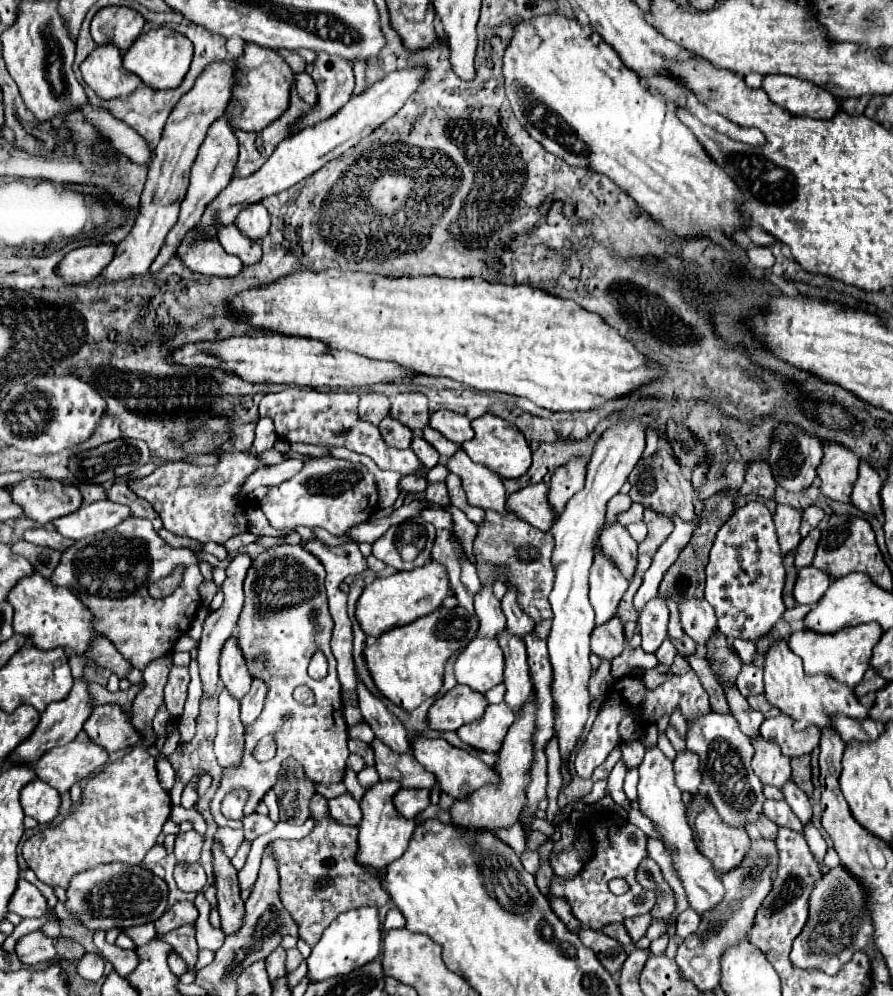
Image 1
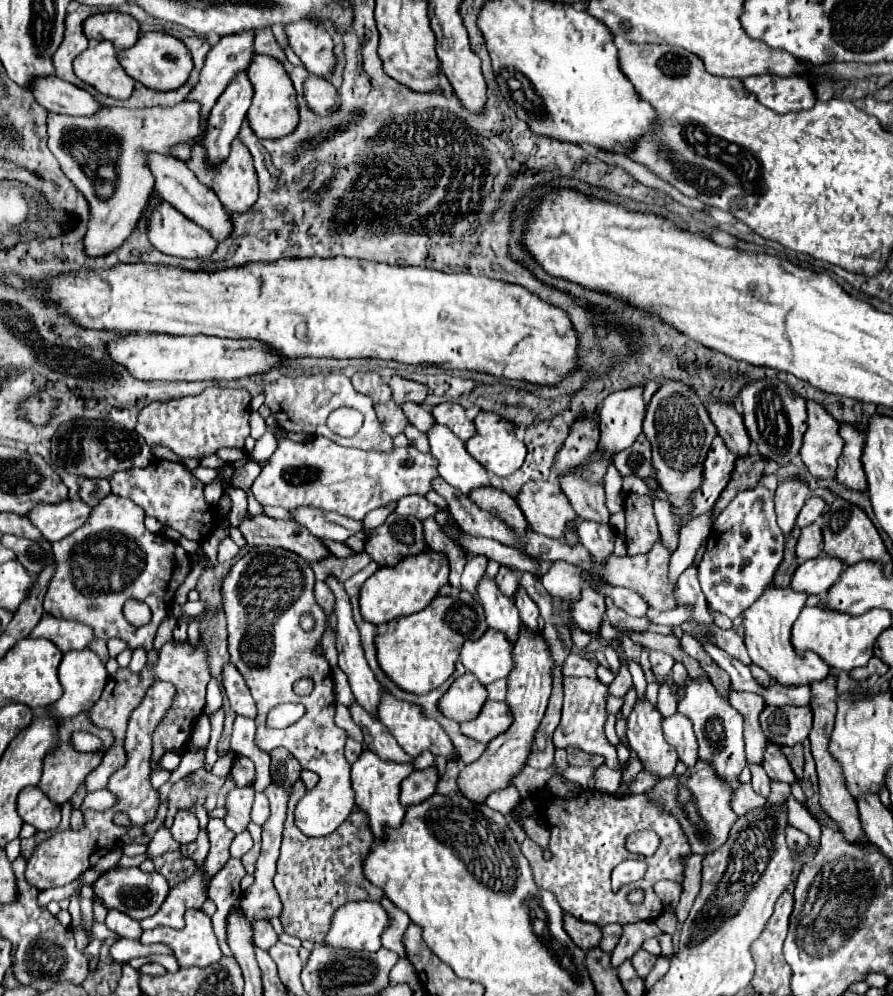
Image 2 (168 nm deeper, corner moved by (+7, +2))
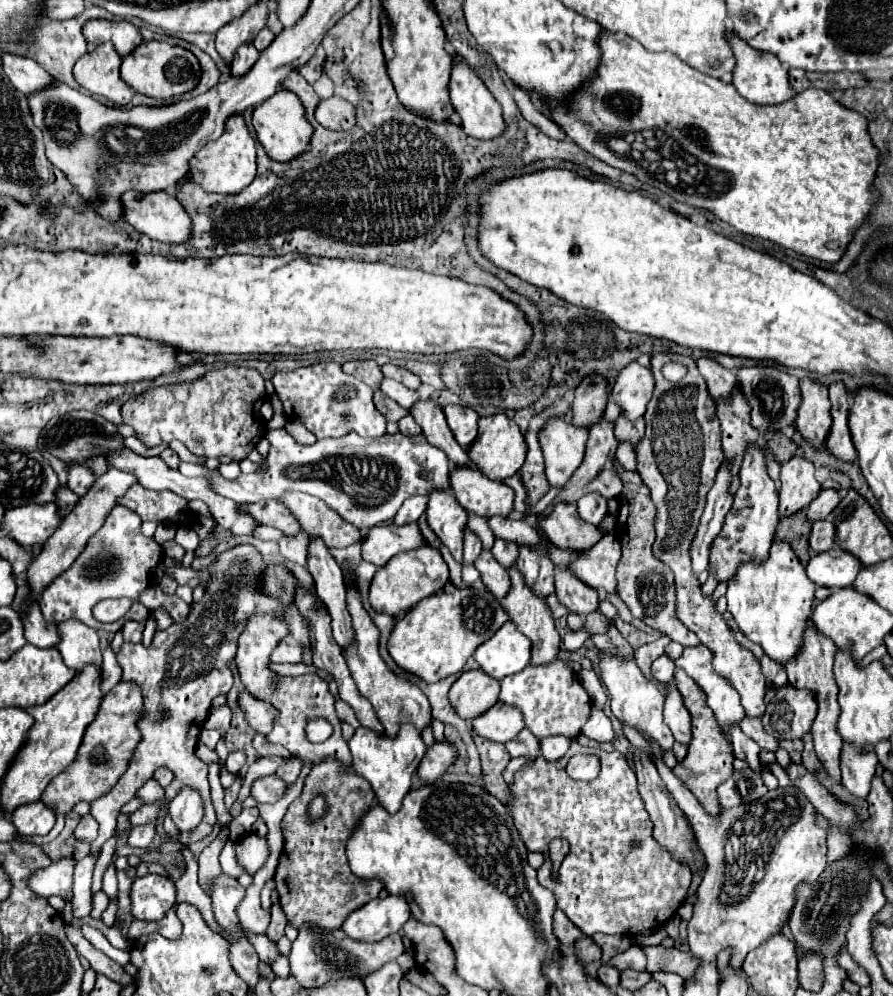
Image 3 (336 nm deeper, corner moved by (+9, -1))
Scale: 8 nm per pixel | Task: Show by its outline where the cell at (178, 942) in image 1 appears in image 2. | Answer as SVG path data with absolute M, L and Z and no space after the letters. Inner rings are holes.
M188 908L186 910L186 926L182 930L172 928L154 928L144 930L142 944L166 944L180 968L206 968L222 958L218 938L212 930L212 918L208 918L202 910Z

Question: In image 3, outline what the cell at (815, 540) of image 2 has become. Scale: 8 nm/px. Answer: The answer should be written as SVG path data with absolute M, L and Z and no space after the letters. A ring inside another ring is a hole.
M830 519L812 523L810 553L824 553L834 545L834 523Z

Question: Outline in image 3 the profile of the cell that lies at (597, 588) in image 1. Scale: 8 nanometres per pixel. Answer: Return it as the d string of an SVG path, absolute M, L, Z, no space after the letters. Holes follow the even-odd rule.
M588 493L582 499L578 499L578 513L584 521L592 523L594 527L600 529L602 535L606 535L606 531L600 527L600 523L608 515L608 509L606 509L606 499L600 493Z

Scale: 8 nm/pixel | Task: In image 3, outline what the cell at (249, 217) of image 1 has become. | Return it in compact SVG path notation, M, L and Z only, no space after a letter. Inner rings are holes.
M232 115L220 139L208 143L190 159L190 179L210 193L238 195L256 177L256 147L244 125L242 115Z

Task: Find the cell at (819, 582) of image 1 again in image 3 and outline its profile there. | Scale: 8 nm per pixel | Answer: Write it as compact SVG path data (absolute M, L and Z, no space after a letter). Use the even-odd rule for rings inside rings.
M834 545L830 551L810 557L806 565L806 575L820 587L842 589L842 587L848 587L856 579L860 569L862 565L854 555Z

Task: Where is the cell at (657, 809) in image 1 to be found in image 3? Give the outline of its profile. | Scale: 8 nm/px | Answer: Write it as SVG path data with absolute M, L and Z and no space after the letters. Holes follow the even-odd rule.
M608 653L600 655L600 673L602 673L602 681L608 687L610 699L612 699L612 713L614 717L636 729L640 735L646 735L648 739L660 743L660 749L664 753L672 751L674 745L674 737L668 729L668 725L664 723L662 717L662 705L664 705L664 697L658 693L658 689L640 673L640 669L636 667L634 661L622 661L618 657L612 657Z

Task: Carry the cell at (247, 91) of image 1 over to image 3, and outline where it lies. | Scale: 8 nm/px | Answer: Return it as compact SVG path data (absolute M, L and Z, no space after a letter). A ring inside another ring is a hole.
M286 89L276 91L276 95L272 95L272 99L266 99L264 103L260 103L260 107L254 109L252 125L254 125L256 137L262 143L262 147L266 149L266 153L276 161L294 159L296 155L306 151L308 141L312 137L312 127L304 117L304 107L302 107L300 99Z

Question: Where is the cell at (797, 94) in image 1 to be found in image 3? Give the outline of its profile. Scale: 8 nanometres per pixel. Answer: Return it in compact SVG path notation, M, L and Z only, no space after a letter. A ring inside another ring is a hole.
M728 33L728 39L734 47L734 57L736 57L736 69L734 69L732 85L738 89L738 93L742 97L746 97L748 101L758 103L758 105L778 105L778 103L784 103L786 99L792 99L796 95L792 91L792 87L788 87L788 69L774 55L748 47L734 33Z

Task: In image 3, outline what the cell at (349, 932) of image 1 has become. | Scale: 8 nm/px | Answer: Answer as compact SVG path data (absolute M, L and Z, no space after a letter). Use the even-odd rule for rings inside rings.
M388 895L386 899L372 899L364 907L352 911L344 919L342 931L362 943L376 943L378 939L398 933L408 919L410 909L406 899Z

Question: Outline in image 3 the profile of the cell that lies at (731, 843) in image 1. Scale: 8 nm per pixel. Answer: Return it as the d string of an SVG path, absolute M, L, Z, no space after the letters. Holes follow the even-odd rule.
M676 669L676 673L674 673L674 685L678 687L678 691L684 699L684 707L692 715L692 741L688 745L688 755L684 757L684 761L680 761L674 767L674 775L682 779L682 783L692 791L692 795L696 795L700 805L704 809L708 809L710 815L720 815L720 801L718 801L716 789L734 771L732 769L734 757L730 753L730 743L724 739L722 729L716 723L716 717L714 717L712 709L706 705L706 699L704 699L704 693L700 691L700 687L680 669Z

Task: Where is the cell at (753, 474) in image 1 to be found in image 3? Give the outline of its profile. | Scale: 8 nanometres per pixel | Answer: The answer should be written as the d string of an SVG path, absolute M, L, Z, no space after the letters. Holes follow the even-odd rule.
M700 357L698 359L698 371L708 385L708 393L714 399L714 403L728 401L732 397L732 389L736 385L736 375L732 369L720 367L710 357Z

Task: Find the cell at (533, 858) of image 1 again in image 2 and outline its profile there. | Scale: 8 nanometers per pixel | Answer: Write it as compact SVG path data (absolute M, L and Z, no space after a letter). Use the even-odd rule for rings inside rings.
M538 790L534 792L534 800L538 802L550 830L550 842L546 848L552 852L552 858L546 860L546 848L540 848L530 838L524 840L522 854L530 860L538 888L554 892L564 912L600 928L608 924L624 926L640 920L656 920L664 912L664 904L654 894L654 884L658 880L672 880L682 884L682 858L692 854L688 838L684 836L676 816L666 812L660 804L652 802L646 794L616 796L604 792L582 792L576 798L560 798L552 796L546 790ZM638 830L654 830L660 836L660 846L652 858L636 856L624 848L626 836ZM624 860L644 860L648 864L648 870L638 882L632 882L620 890L612 890L610 872ZM632 890L644 892L642 904L628 902L628 894Z

